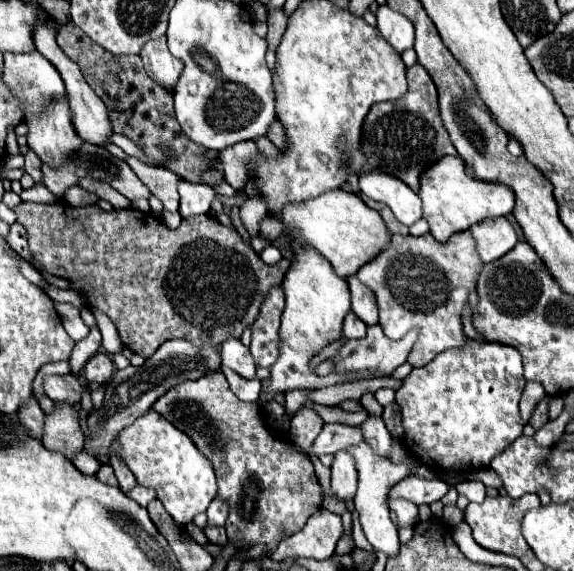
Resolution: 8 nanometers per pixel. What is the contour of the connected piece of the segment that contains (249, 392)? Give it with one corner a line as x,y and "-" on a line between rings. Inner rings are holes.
221,367
223,375
227,377
229,385
231,385
231,391
243,399
243,401
257,401
259,399
259,391
261,391
261,381
259,379
245,379
241,375
237,375
235,371
227,369
227,367

